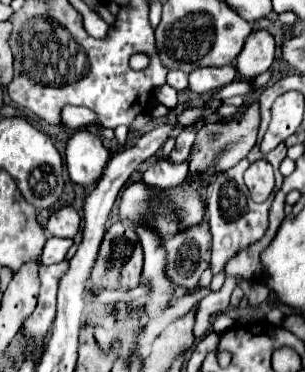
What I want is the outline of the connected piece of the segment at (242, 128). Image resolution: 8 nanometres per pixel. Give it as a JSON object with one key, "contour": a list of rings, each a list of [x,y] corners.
{"contour":[[[253,102],[249,106],[249,110],[245,112],[245,118],[241,122],[233,122],[233,124],[221,124],[221,122],[213,122],[213,124],[205,124],[201,130],[197,130],[197,140],[193,144],[193,160],[189,164],[189,172],[207,172],[205,178],[205,190],[209,186],[209,180],[215,172],[219,170],[227,170],[233,168],[241,158],[247,156],[251,148],[255,146],[255,138],[257,138],[257,128],[259,128],[259,104]]]}

